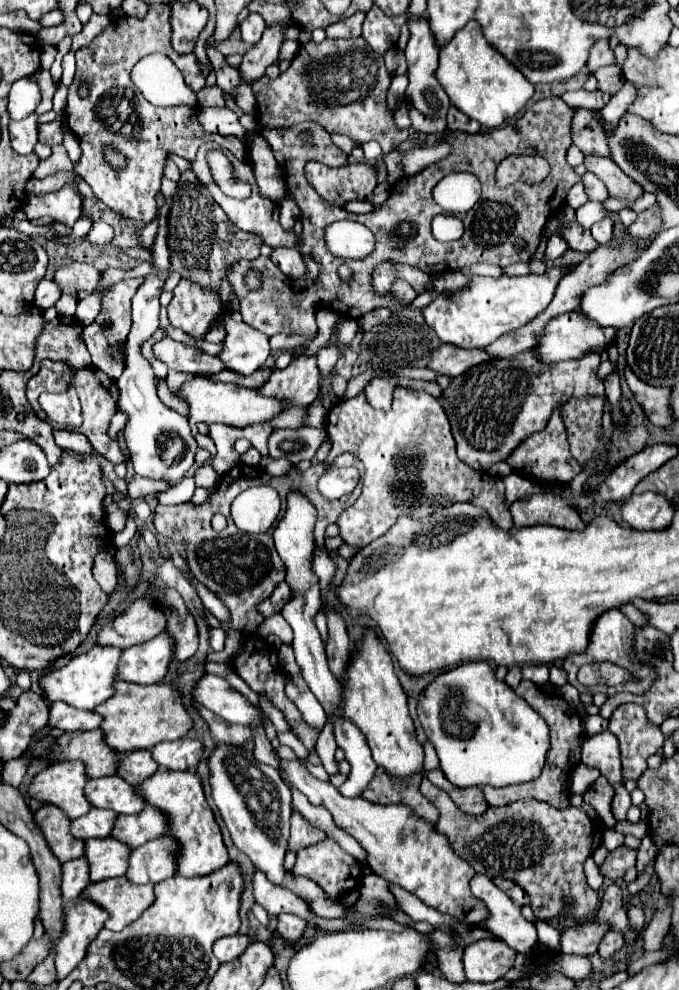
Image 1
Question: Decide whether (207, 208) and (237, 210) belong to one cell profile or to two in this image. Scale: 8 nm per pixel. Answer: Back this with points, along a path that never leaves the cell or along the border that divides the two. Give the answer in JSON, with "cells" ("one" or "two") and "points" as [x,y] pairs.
{"cells":"two","points":[[191,168],[199,178],[199,181],[207,186],[213,199],[222,207],[230,222],[243,231],[260,235],[264,243]]}

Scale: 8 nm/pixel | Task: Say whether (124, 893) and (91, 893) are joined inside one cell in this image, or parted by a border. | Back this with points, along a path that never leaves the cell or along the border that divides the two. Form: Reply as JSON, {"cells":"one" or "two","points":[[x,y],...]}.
{"cells":"one","points":[[110,906]]}

